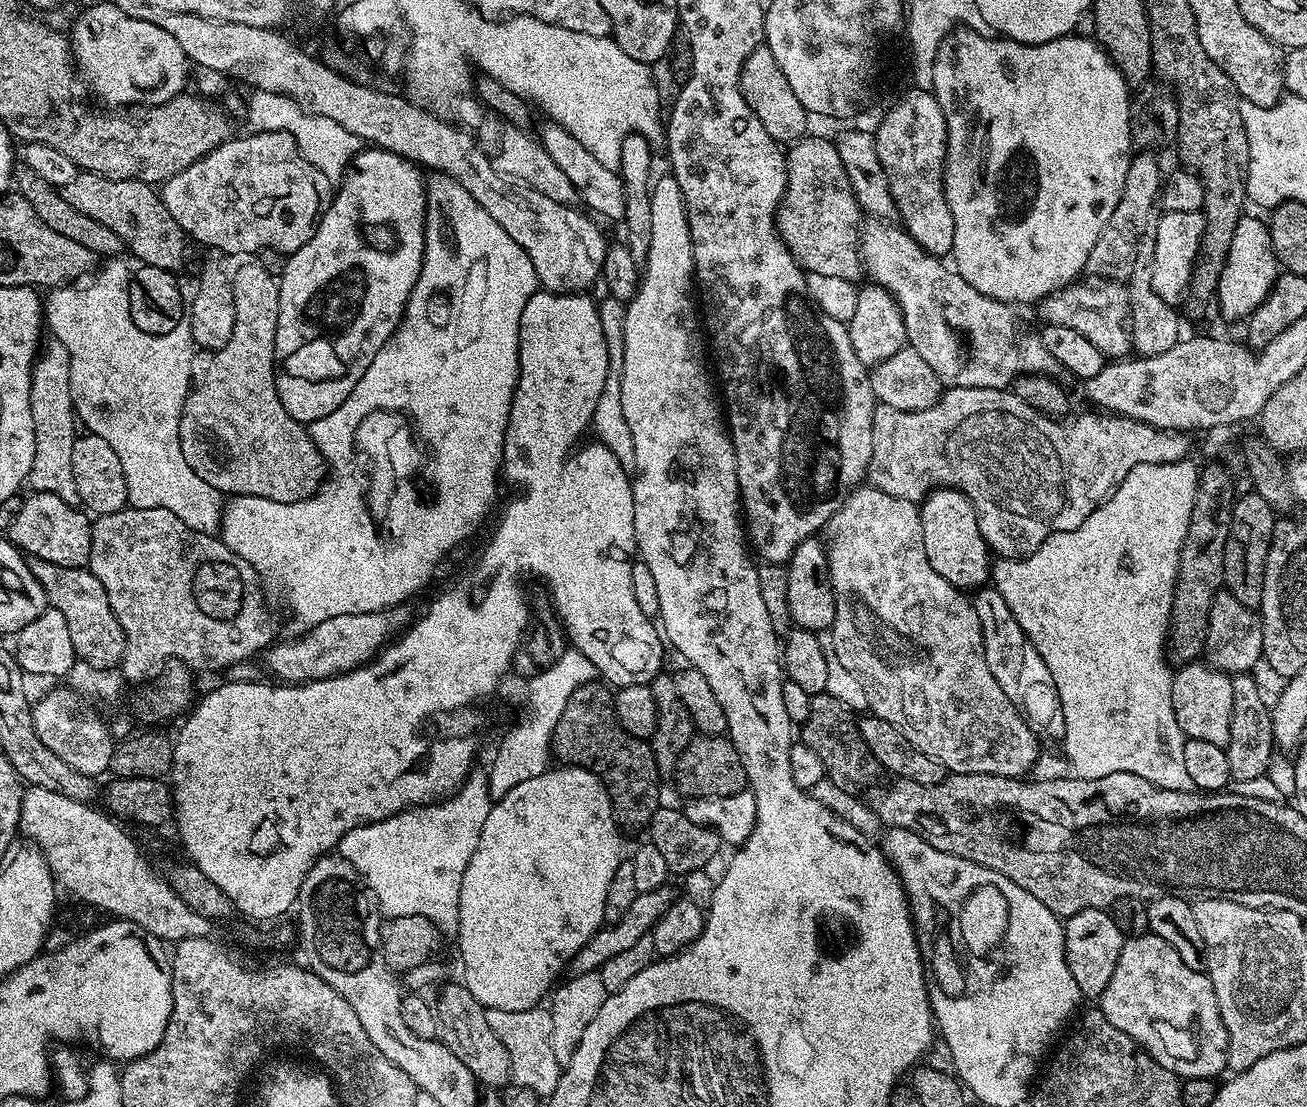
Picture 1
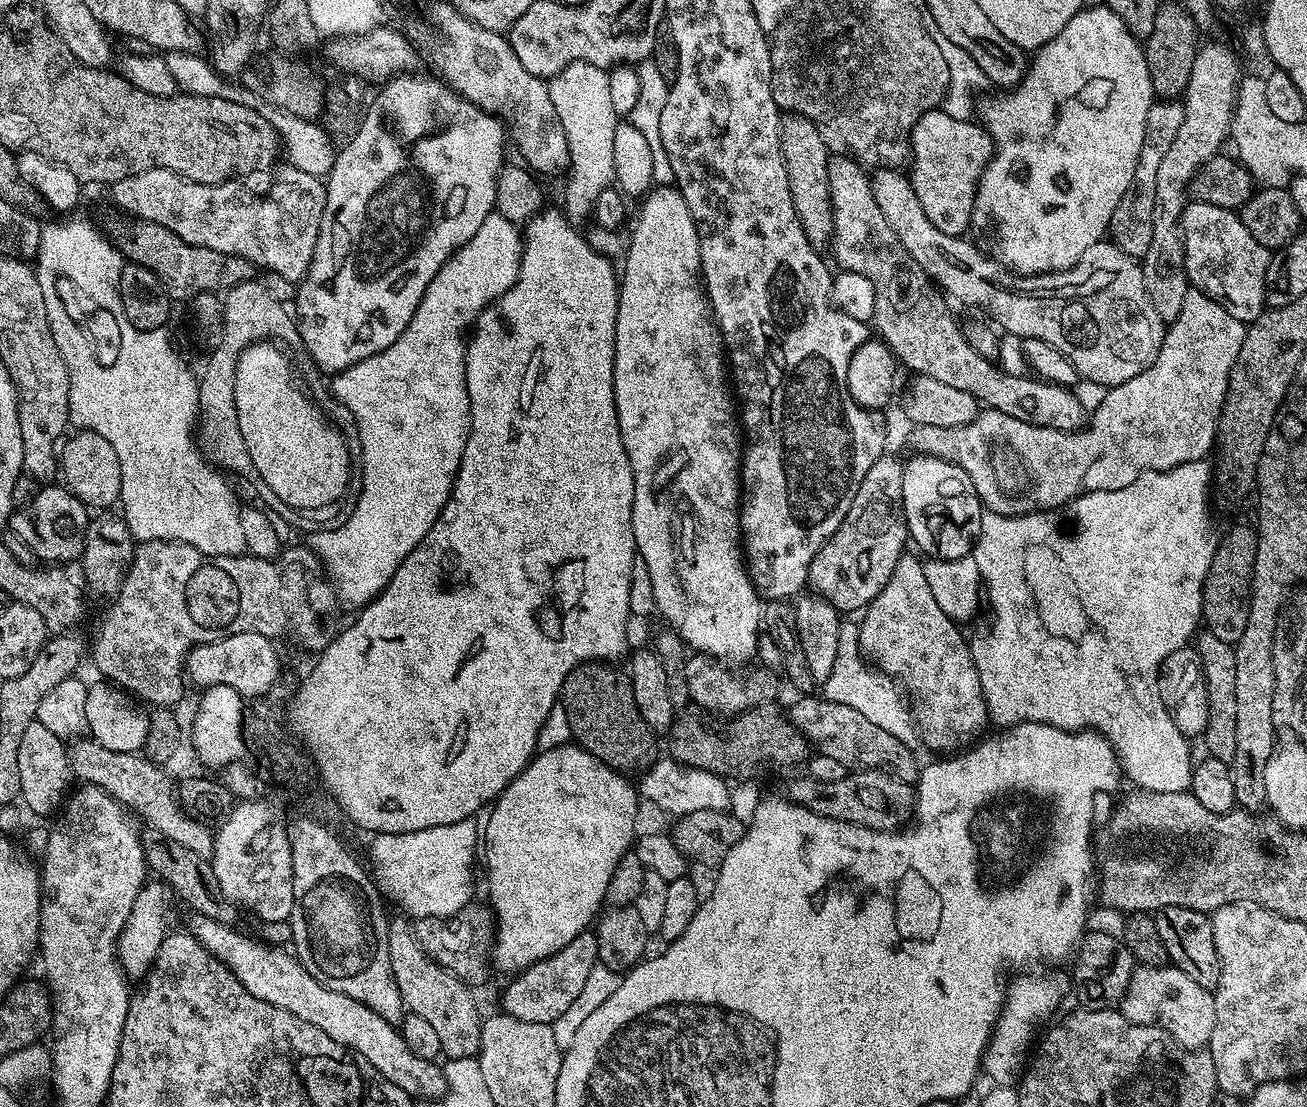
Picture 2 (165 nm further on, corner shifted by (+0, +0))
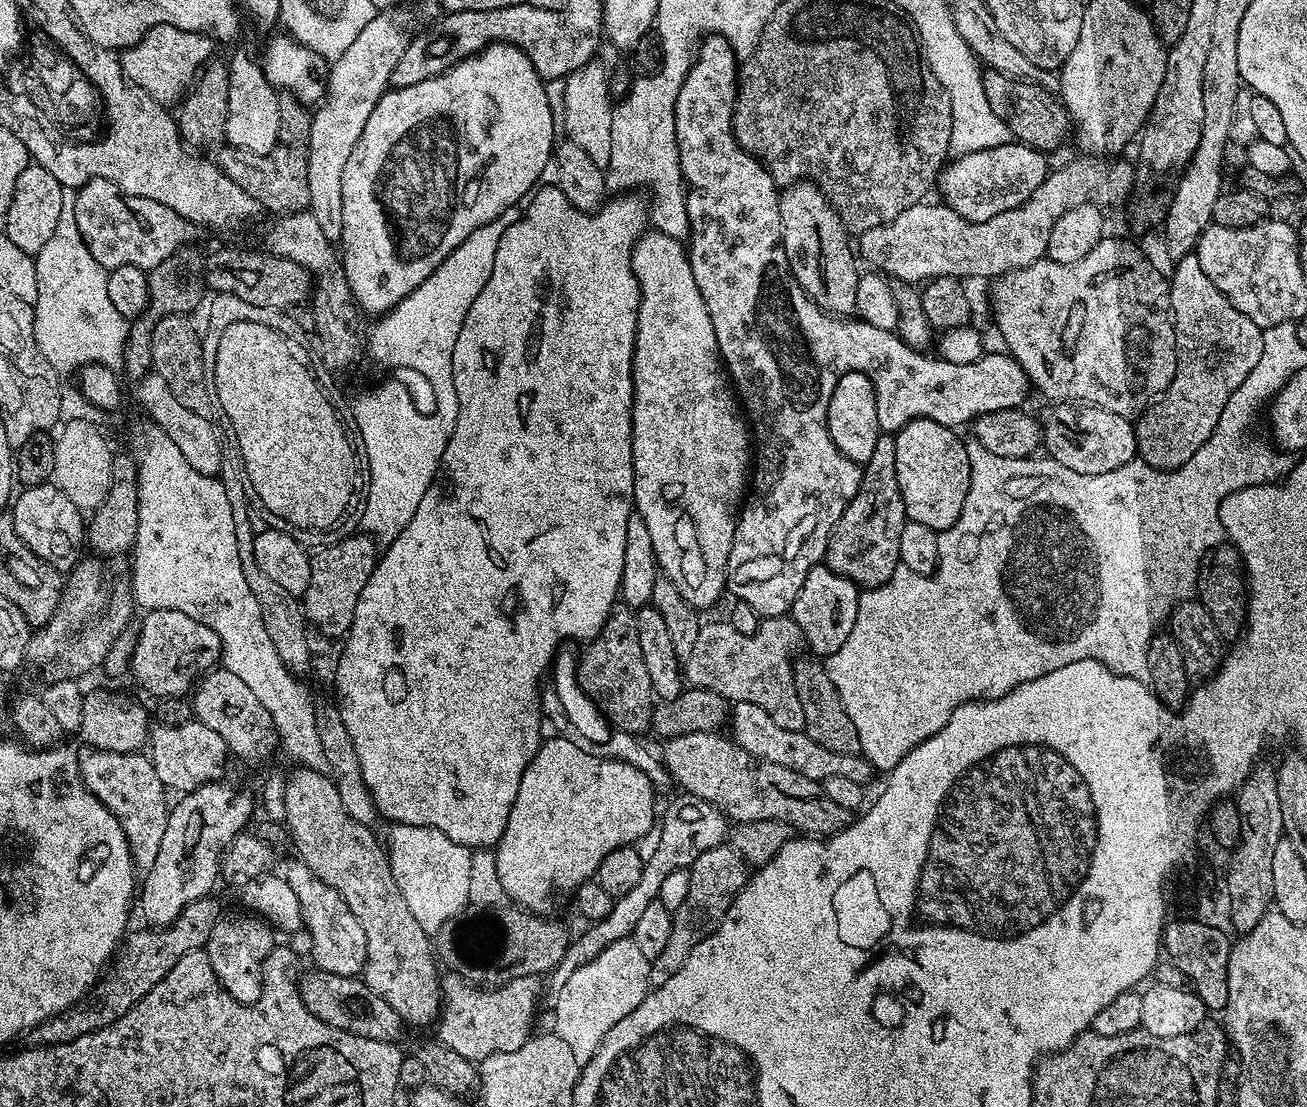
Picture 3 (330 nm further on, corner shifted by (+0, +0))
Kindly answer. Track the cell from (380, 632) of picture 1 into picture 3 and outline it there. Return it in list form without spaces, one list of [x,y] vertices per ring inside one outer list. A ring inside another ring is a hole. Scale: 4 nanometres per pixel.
[[[155,608],[144,614],[132,650],[131,675],[154,697],[185,697],[199,676],[211,671],[223,657],[223,644],[218,634],[180,610]]]

